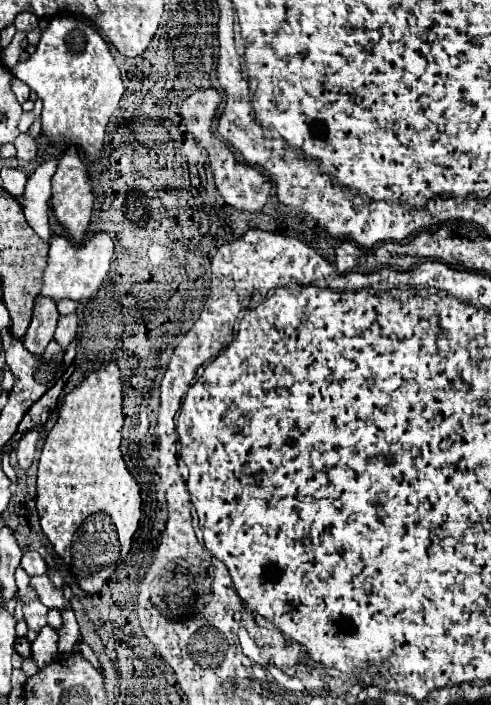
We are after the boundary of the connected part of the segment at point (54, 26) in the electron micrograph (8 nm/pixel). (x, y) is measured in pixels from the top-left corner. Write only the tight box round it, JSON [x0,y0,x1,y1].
[12,14,124,160]

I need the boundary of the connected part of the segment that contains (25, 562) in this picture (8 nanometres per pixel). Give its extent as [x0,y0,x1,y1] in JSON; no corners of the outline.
[20,552,48,576]

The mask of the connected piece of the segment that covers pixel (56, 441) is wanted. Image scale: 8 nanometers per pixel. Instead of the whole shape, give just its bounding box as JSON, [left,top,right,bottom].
[38,362,140,594]

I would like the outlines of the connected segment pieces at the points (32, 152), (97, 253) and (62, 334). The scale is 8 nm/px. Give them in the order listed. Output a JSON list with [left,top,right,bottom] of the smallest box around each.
[[14,134,36,160],[42,232,114,300],[54,314,78,350]]

